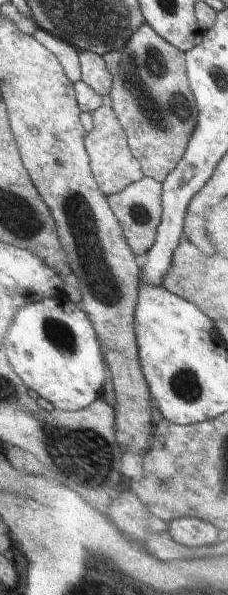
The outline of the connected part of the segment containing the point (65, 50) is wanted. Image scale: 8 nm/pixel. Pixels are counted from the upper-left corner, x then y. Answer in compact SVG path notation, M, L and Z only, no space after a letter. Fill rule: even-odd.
M39 27L31 36L58 58L64 74L73 84L81 80L78 50Z

